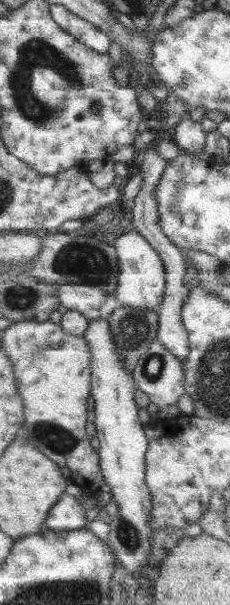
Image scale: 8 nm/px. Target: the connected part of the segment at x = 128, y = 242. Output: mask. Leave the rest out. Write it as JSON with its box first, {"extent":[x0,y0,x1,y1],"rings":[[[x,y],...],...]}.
{"extent":[112,228,167,316],"rings":[[[136,228],[125,231],[123,235],[112,238],[112,240],[118,251],[118,260],[121,267],[119,288],[115,294],[120,306],[136,308],[137,310],[143,310],[143,312],[152,311],[155,316],[167,288],[167,273],[160,253]]]}

